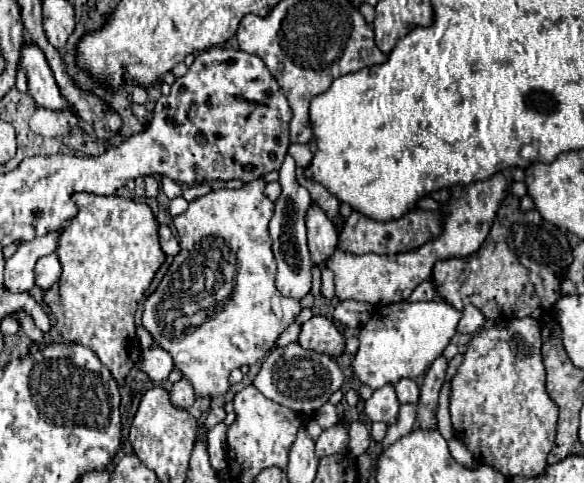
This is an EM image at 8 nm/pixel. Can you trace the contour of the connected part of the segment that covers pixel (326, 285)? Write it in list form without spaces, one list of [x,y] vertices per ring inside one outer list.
[[[321,273],[321,295],[331,301],[331,297],[335,295],[335,289],[333,289],[333,279],[329,273]]]

